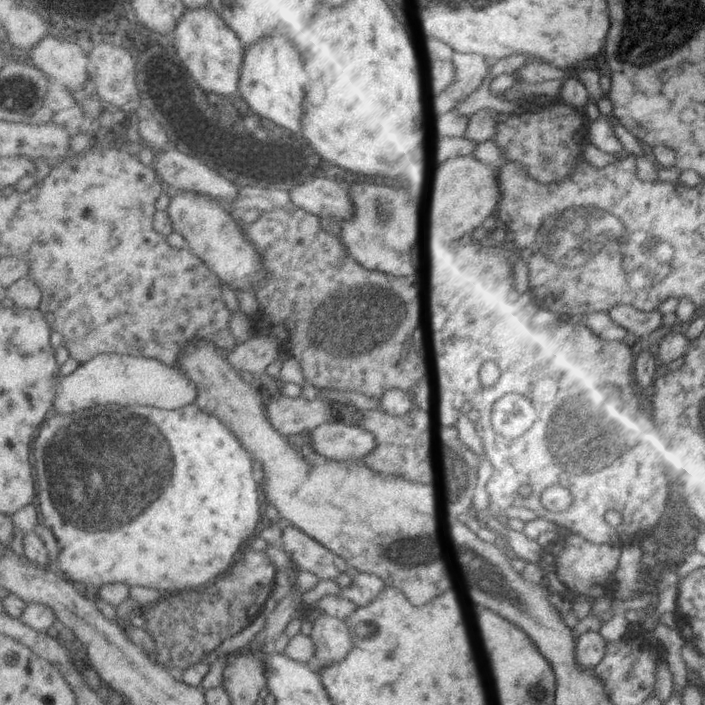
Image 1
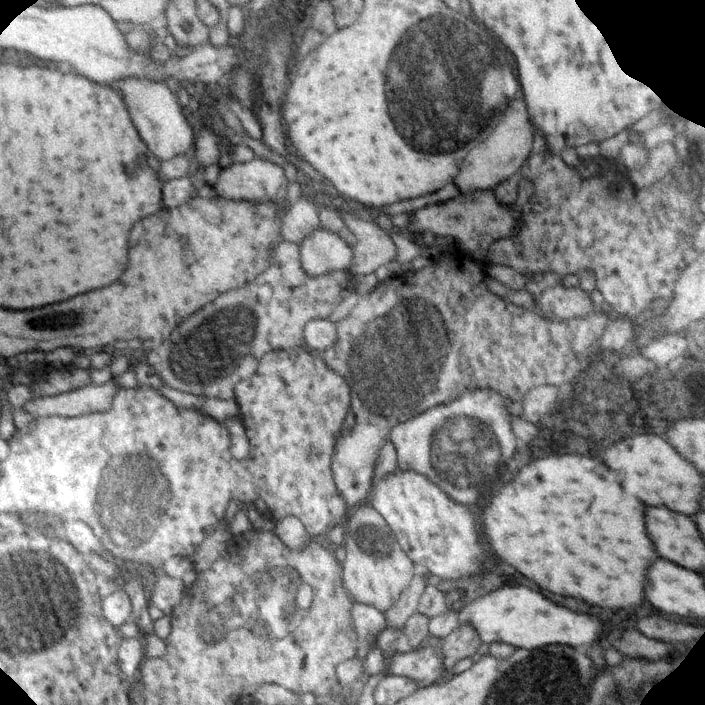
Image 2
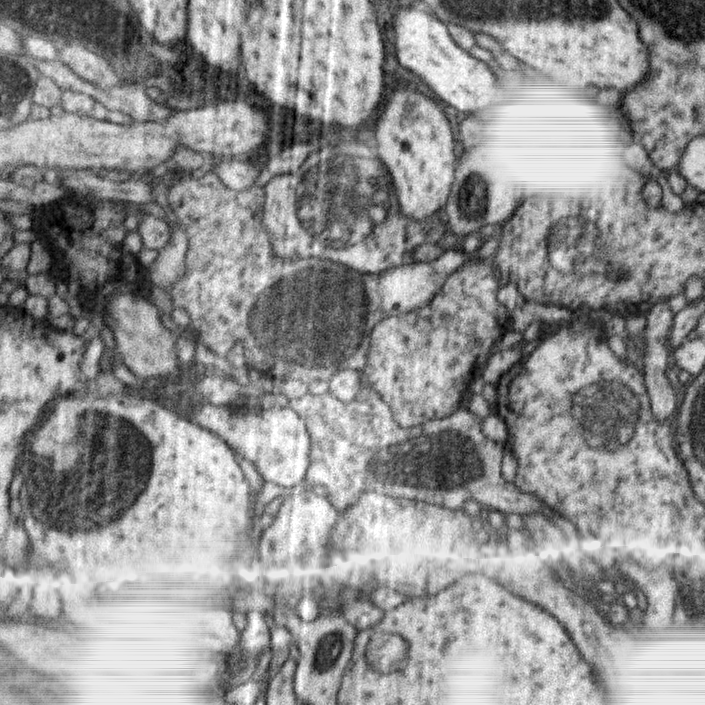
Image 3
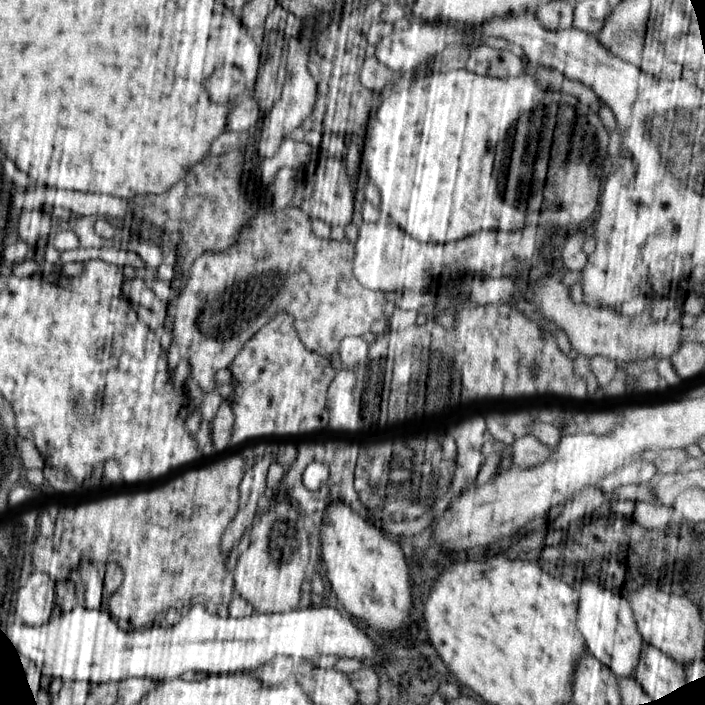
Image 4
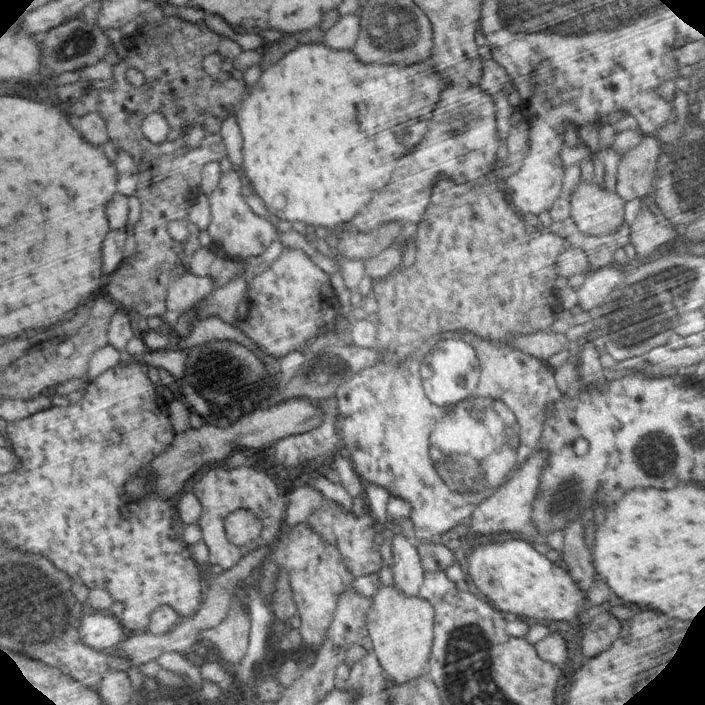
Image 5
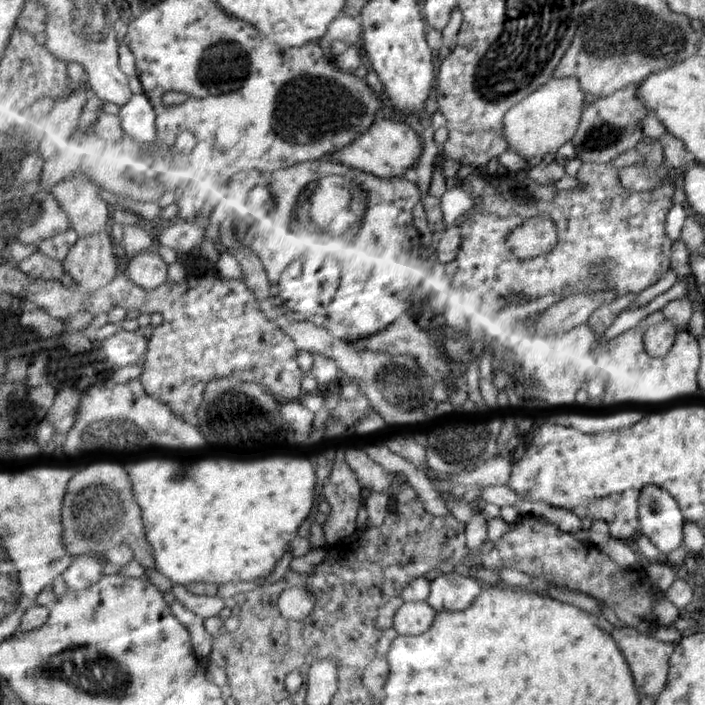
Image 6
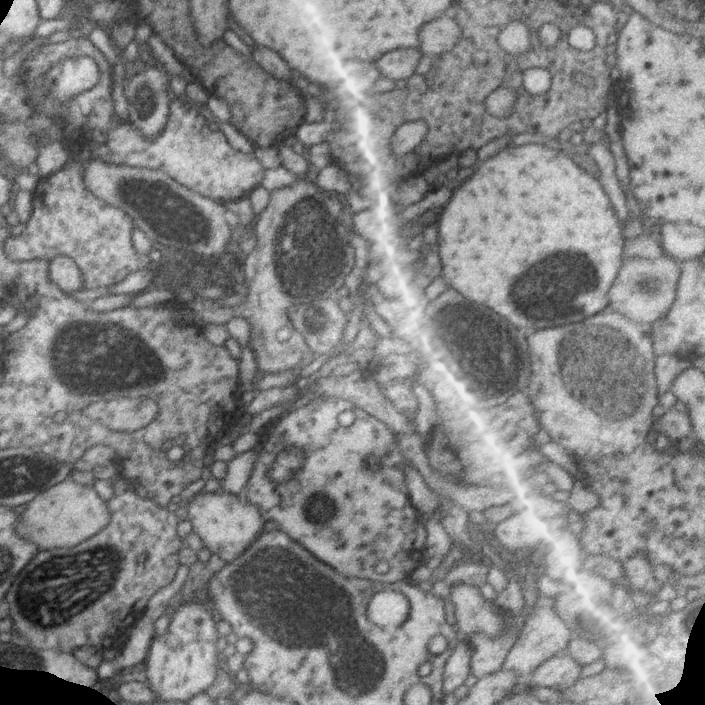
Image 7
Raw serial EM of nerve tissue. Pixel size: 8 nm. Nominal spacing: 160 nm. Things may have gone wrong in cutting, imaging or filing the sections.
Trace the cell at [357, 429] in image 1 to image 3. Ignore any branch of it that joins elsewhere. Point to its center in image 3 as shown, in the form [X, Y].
[277, 441]

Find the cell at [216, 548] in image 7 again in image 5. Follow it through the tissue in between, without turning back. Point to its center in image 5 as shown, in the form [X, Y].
[508, 510]

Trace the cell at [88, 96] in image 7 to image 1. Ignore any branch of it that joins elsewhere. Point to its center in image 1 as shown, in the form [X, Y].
[597, 433]

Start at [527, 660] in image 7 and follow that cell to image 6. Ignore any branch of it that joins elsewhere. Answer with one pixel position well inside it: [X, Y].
[81, 199]

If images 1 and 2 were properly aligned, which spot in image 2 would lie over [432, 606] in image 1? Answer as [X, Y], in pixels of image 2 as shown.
[136, 220]

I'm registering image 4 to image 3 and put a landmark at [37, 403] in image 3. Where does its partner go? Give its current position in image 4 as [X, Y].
[622, 207]

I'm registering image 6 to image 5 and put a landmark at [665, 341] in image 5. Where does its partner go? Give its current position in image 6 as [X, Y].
[132, 128]

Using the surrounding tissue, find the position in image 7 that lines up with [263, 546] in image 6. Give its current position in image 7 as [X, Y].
[520, 180]

